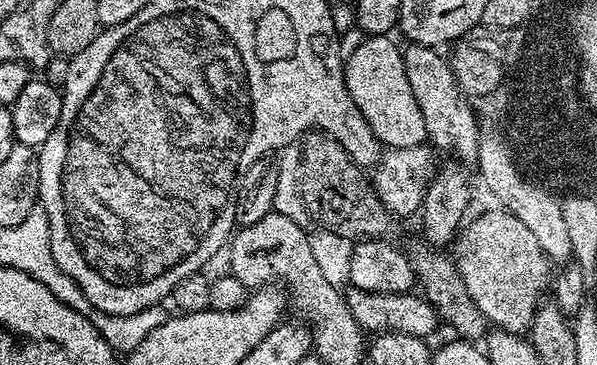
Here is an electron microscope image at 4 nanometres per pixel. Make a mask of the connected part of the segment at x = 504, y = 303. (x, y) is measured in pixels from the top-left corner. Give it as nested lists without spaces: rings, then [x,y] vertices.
[[[495,209],[489,214],[478,215],[472,223],[469,221],[457,233],[450,246],[450,257],[456,264],[456,271],[460,273],[466,284],[466,292],[470,292],[470,300],[478,304],[478,308],[484,313],[489,323],[497,330],[523,335],[532,325],[534,312],[542,305],[542,299],[545,297],[544,290],[546,294],[549,289],[550,262],[545,257],[543,249],[538,246],[537,237],[534,236],[534,232],[530,232],[530,228],[526,228],[520,220],[505,209]]]

